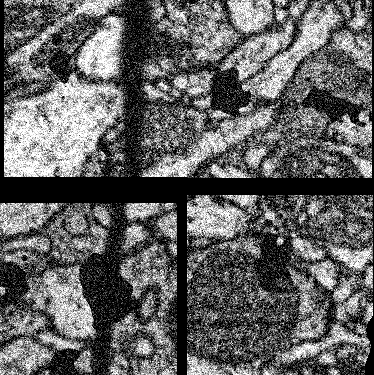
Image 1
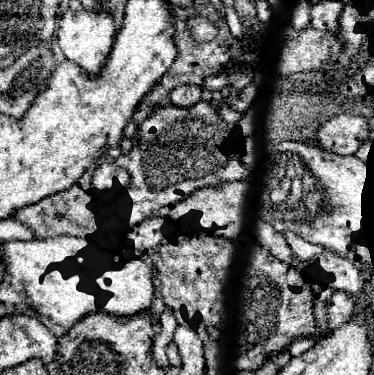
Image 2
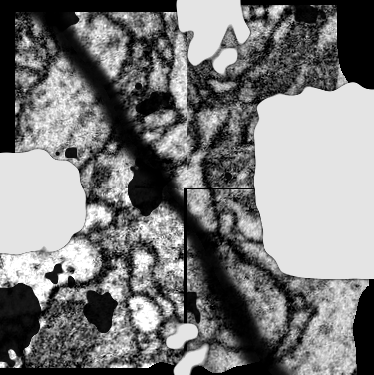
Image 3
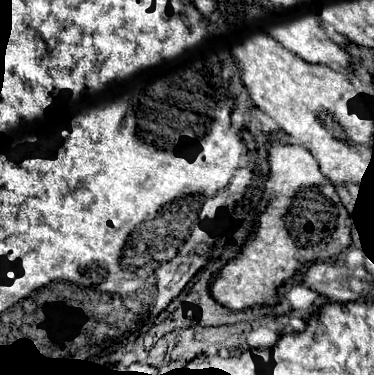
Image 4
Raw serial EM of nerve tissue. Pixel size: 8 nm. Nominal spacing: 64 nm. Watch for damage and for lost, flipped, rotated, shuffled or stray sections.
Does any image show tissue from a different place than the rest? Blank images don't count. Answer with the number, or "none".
4

